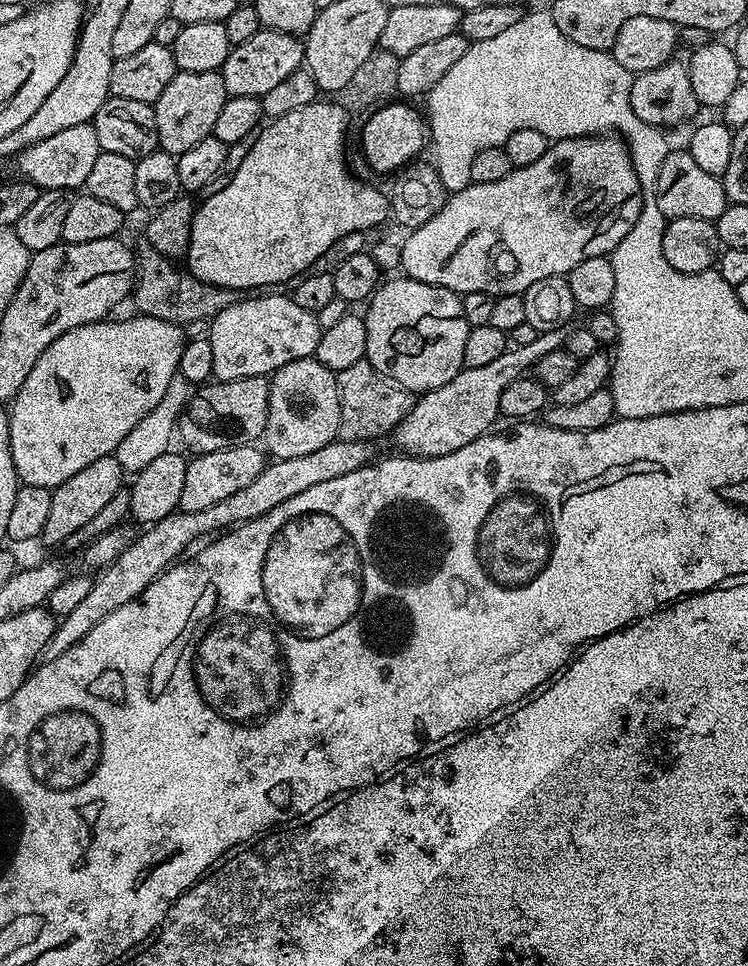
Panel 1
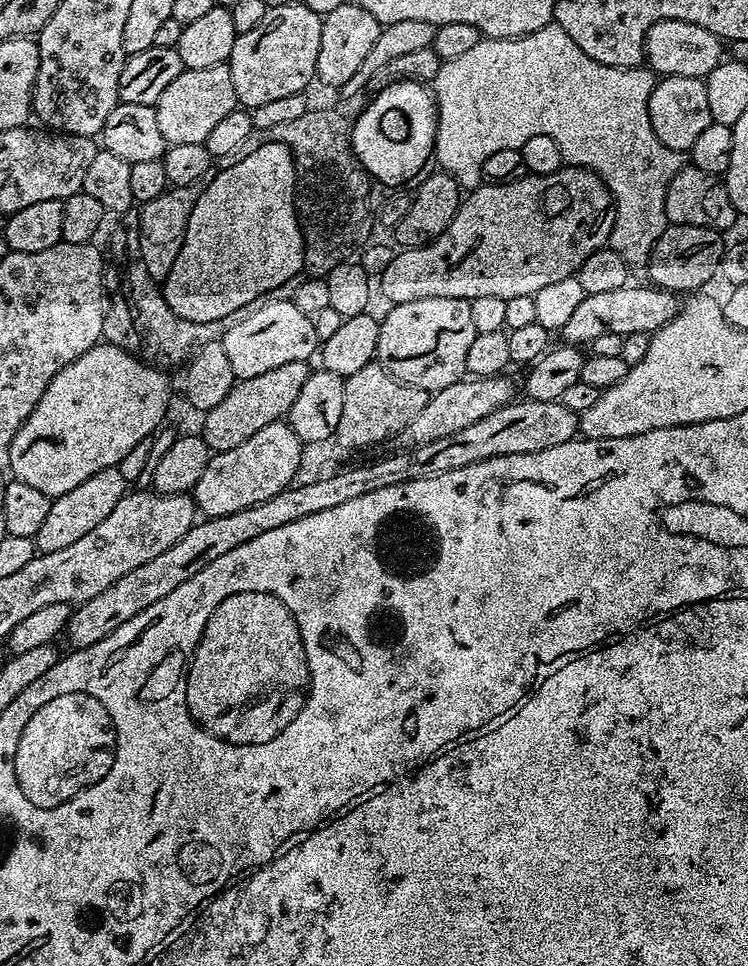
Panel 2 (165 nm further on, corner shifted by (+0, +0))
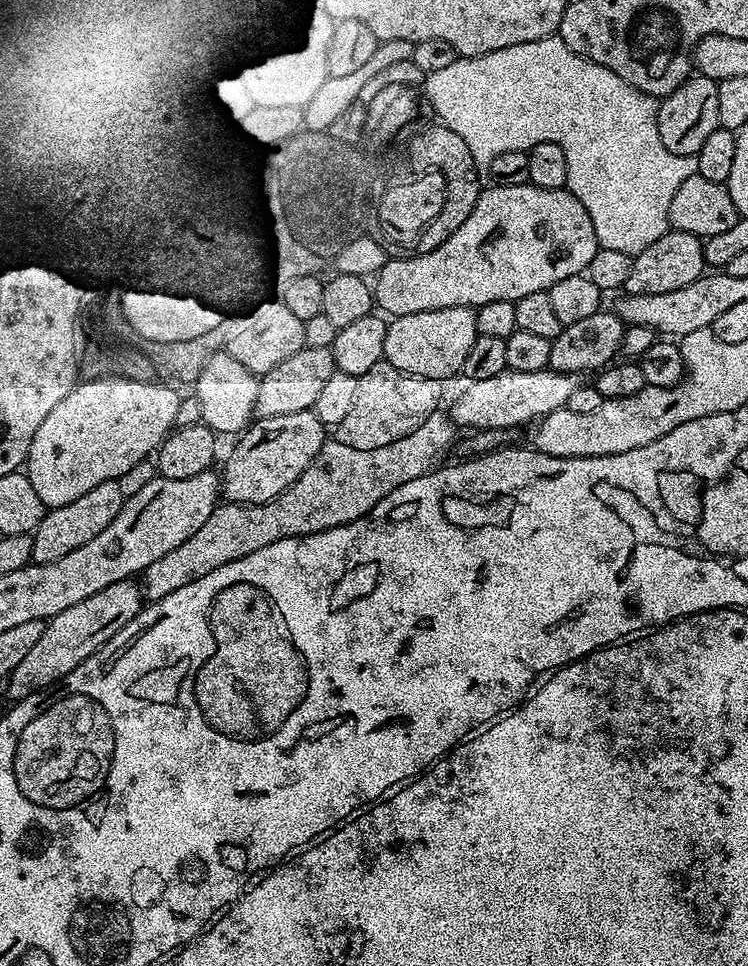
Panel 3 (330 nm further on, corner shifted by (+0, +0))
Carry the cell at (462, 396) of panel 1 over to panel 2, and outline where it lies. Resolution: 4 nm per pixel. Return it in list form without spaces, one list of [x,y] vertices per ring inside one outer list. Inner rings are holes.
[[[629,286],[622,290],[609,290],[603,294],[584,296],[578,305],[578,310],[574,310],[573,316],[562,329],[563,343],[573,346],[591,346],[594,338],[599,338],[602,334],[618,334],[623,337],[626,334],[639,332],[651,334],[666,326],[666,322],[673,320],[676,313],[680,311],[681,301],[675,292],[666,292],[663,288],[655,286],[647,287]]]

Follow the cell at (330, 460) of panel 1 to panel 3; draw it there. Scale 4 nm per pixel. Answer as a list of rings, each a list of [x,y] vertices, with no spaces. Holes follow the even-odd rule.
[[[548,368],[542,370],[514,370],[513,372],[505,370],[502,374],[494,374],[494,378],[482,378],[465,383],[464,389],[456,396],[456,401],[450,407],[450,415],[453,424],[457,429],[464,430],[483,430],[485,428],[502,428],[513,430],[520,428],[523,424],[531,425],[533,422],[539,422],[545,416],[554,414],[559,408],[567,408],[570,398],[574,395],[574,390],[581,386],[581,377],[577,374],[566,374],[565,372],[553,372]]]

